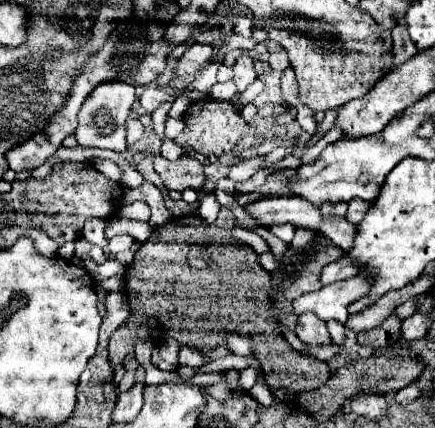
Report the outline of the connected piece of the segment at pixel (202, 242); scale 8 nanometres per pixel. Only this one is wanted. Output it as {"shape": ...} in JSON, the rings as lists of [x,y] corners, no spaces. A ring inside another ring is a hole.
{"shape":[[[228,210],[228,216],[224,222],[214,222],[208,224],[204,218],[194,216],[192,218],[176,218],[176,222],[168,222],[162,228],[154,228],[152,236],[140,246],[136,252],[132,264],[126,270],[126,298],[130,304],[130,316],[128,320],[112,334],[108,354],[114,370],[118,372],[124,364],[126,354],[134,352],[134,340],[148,336],[150,328],[160,330],[162,324],[170,328],[166,332],[166,338],[172,336],[180,342],[180,346],[196,346],[196,350],[202,350],[202,354],[208,354],[206,350],[214,346],[226,346],[224,338],[220,336],[204,336],[204,332],[240,332],[240,334],[252,334],[254,336],[254,354],[262,364],[262,372],[266,374],[266,384],[272,386],[274,390],[290,390],[292,394],[308,392],[314,388],[320,388],[328,378],[330,378],[330,368],[326,362],[297,352],[286,341],[284,336],[278,336],[278,326],[274,324],[274,314],[270,308],[270,280],[272,274],[266,272],[258,260],[258,254],[242,242],[238,242],[232,236],[234,230],[234,214]],[[192,254],[202,254],[206,258],[204,268],[192,268],[188,264],[188,256]]]}

